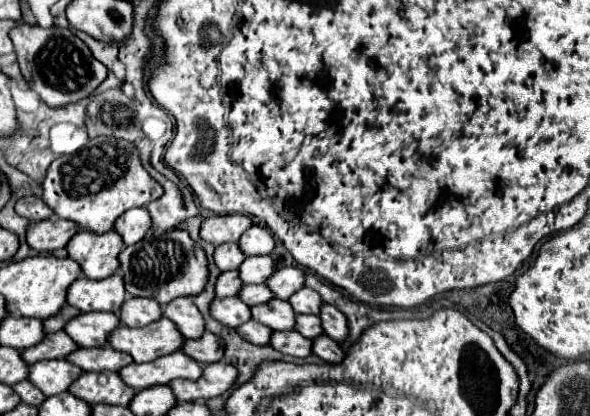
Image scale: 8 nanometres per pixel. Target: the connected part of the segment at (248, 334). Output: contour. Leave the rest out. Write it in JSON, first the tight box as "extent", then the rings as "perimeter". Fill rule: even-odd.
{"extent":[235,319,269,345],"perimeter":[[[249,319],[245,323],[241,323],[239,327],[235,327],[235,331],[249,343],[255,343],[255,345],[267,345],[269,343],[269,327]]]}

